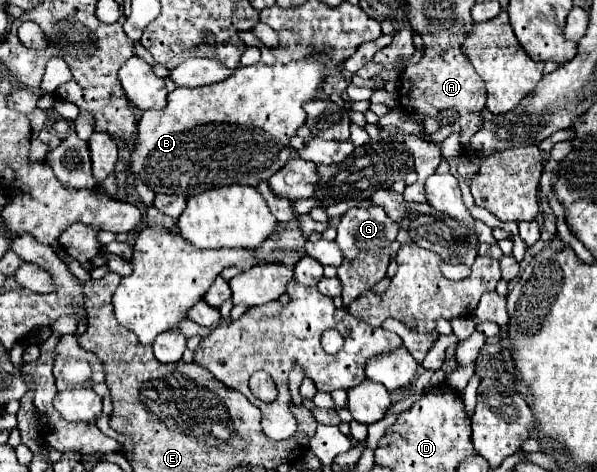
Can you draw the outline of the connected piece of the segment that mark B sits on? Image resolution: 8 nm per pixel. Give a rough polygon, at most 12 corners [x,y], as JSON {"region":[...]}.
{"region":[[315,52],[175,88],[131,168],[191,198],[285,166]]}

